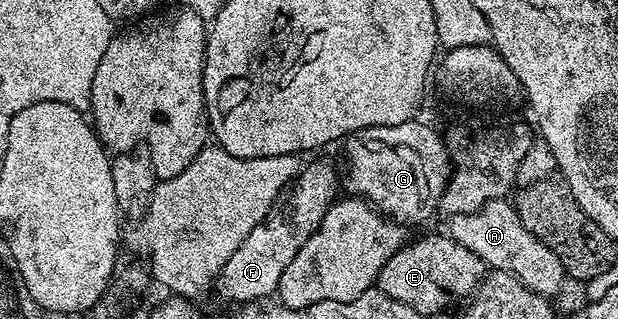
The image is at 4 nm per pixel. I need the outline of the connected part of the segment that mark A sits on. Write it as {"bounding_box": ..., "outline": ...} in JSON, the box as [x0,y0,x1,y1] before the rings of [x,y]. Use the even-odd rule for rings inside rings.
{"bounding_box":[447,200,567,299],"outline":[[[488,200],[470,213],[452,214],[448,221],[447,233],[454,241],[467,247],[467,251],[479,255],[479,259],[490,270],[510,273],[539,296],[553,299],[560,291],[561,284],[567,281],[567,274],[555,251],[551,251],[542,241],[535,239],[535,235],[531,235],[527,227],[523,227],[516,208],[508,200]]]}

